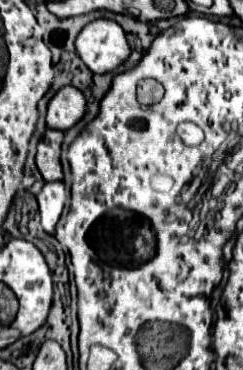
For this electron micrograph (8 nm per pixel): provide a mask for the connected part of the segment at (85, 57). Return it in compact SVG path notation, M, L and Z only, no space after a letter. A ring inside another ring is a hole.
M112 18L88 22L76 38L76 50L82 62L96 74L112 72L130 54L124 30Z

